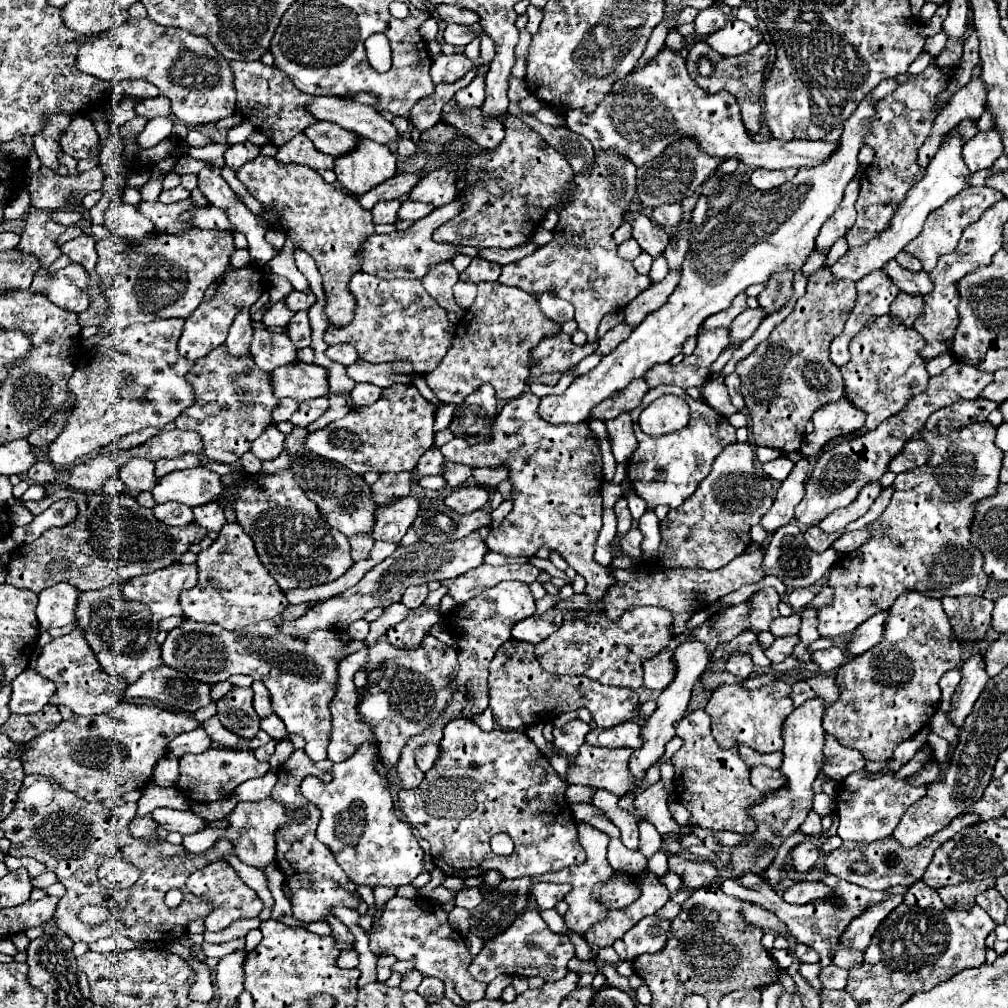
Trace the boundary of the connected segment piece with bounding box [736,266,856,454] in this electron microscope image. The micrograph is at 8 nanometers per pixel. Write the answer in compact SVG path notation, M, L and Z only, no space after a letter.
M820 268L810 276L806 294L796 302L794 310L772 330L772 334L758 344L758 348L742 362L738 362L736 372L742 378L742 396L746 400L746 414L752 420L752 436L756 446L768 446L780 454L798 452L804 442L804 428L812 414L824 404L832 404L844 396L844 380L840 368L828 358L830 342L842 332L848 314L856 302L856 286L852 280L834 280L828 268Z

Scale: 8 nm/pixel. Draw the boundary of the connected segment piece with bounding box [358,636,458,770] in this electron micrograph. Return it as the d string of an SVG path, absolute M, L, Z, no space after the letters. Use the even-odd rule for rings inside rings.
M380 636L376 644L368 646L368 664L364 664L364 672L382 670L382 678L374 682L358 702L358 714L372 728L382 764L386 770L392 770L400 758L406 740L414 734L420 734L432 726L432 722L440 716L440 710L446 706L452 696L448 676L458 666L458 652L434 636L424 636L424 644L414 650L392 648L386 636Z

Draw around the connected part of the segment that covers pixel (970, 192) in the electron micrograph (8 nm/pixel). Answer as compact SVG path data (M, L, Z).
M970 186L970 188L964 188L964 192L956 194L952 200L948 200L948 204L940 206L936 212L932 212L932 216L928 216L926 224L924 224L924 230L920 232L920 236L916 240L912 240L908 244L908 248L904 248L908 254L916 256L920 262L922 262L922 268L926 272L932 272L938 258L944 256L944 254L950 254L956 250L956 244L960 242L960 236L964 232L964 228L972 222L976 222L980 218L980 214L990 208L992 204L996 204L1000 198L1004 198L1004 194L996 192L994 188L988 188L988 186Z

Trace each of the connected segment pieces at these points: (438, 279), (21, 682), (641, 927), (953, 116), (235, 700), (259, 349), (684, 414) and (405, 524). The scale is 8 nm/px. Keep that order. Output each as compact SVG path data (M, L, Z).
M452 262L434 264L432 268L428 268L428 274L422 278L424 290L448 312L448 320L452 322L452 326L456 326L464 318L464 312L466 312L454 302L452 286L456 282L458 282L458 272L452 266Z
M26 668L12 682L12 688L10 710L16 714L34 714L42 710L46 704L50 704L50 698L56 692L56 686L32 668Z
M646 916L634 928L624 934L628 960L634 960L640 954L656 954L668 942L670 920L660 916Z
M980 78L970 80L962 90L958 90L946 108L936 116L936 124L932 126L932 136L922 144L918 152L918 164L924 168L930 164L934 154L938 152L944 136L952 130L952 126L960 124L960 120L978 120L984 114L984 82Z
M234 686L224 698L216 702L218 720L224 728L240 738L254 738L260 730L260 718L252 706L252 688Z
M254 330L254 340L250 344L250 352L258 368L272 372L284 364L298 362L296 346L286 334L274 334L268 330Z
M660 398L640 414L640 430L648 436L670 434L688 424L690 408L680 398Z
M412 496L396 500L388 508L378 508L372 538L384 542L400 542L410 524L414 522L418 508L418 498Z

